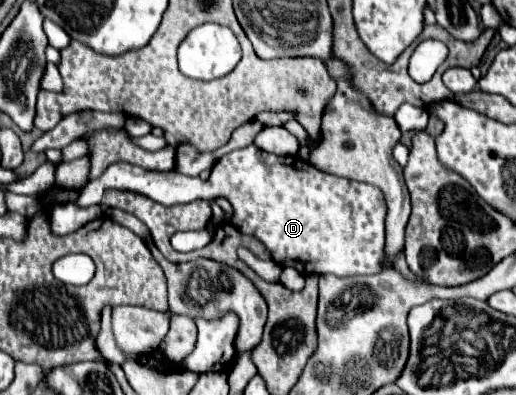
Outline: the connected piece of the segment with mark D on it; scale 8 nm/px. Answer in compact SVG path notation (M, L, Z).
M254 145L236 149L236 151L220 157L214 163L208 181L202 181L200 177L186 177L174 169L160 173L160 171L148 171L148 169L136 167L132 163L118 161L118 163L108 165L100 177L86 183L76 205L80 205L80 207L96 205L96 203L100 203L100 197L108 189L140 193L162 205L184 205L184 203L192 203L198 199L214 201L218 197L224 197L234 207L232 225L238 227L240 233L256 237L266 247L266 251L272 255L272 261L276 261L280 267L294 267L304 277L306 275L336 275L336 277L374 275L374 271L382 269L384 217L386 217L384 195L380 191L376 191L374 185L328 175L328 173L316 169L314 165L306 163L298 155L278 157L278 155L258 149Z

